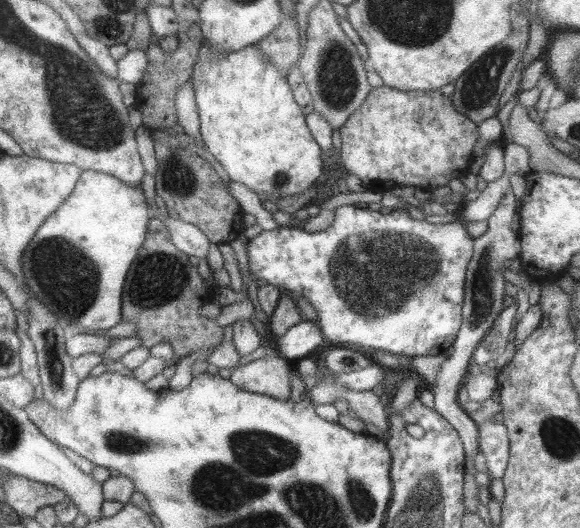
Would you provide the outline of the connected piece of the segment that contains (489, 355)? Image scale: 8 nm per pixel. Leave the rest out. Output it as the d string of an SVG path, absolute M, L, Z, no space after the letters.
M518 303L504 307L497 317L487 336L479 343L475 349L472 361L482 368L489 361L497 361L497 358L505 352L507 346L507 336L511 334L511 324L516 314Z

